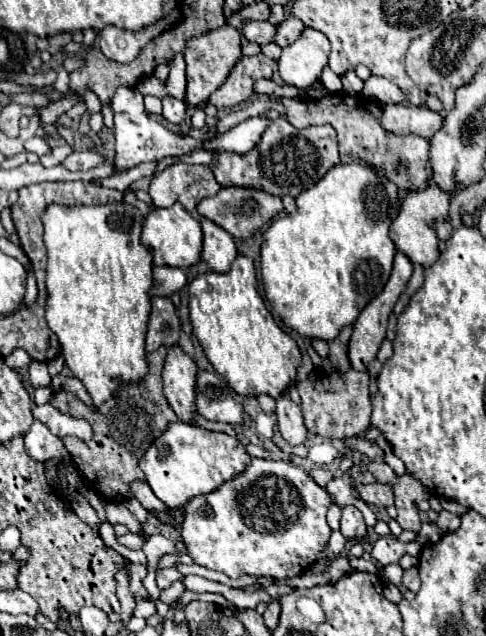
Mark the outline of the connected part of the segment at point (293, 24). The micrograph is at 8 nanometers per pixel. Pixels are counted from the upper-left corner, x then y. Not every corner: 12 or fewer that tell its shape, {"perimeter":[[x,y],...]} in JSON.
{"perimeter":[[287,18],[277,26],[275,44],[285,48],[305,30],[299,18]]}

